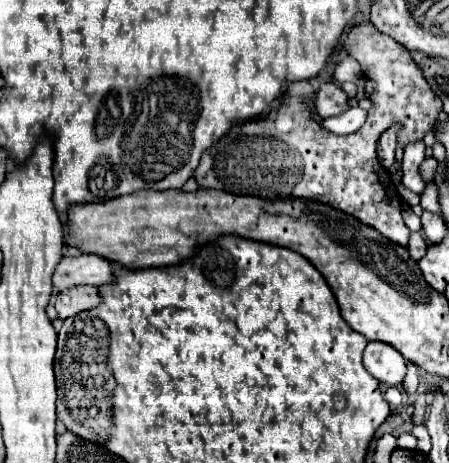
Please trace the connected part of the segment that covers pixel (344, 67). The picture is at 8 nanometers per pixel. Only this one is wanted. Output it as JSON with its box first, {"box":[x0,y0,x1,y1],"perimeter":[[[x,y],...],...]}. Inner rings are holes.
{"box":[333,56,361,84],"perimeter":[[[347,56],[343,62],[337,64],[333,76],[335,76],[335,80],[339,84],[343,84],[343,82],[357,82],[357,80],[361,80],[361,68],[351,56]]]}

